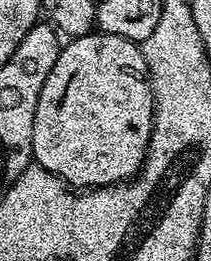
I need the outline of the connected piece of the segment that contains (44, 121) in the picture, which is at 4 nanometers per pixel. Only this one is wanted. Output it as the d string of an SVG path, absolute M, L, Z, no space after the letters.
M92 32L80 38L70 39L60 49L57 56L57 64L53 64L53 72L49 72L49 76L45 76L45 88L41 88L41 96L37 100L37 112L33 120L33 144L31 145L31 152L37 165L49 172L53 172L61 181L66 182L72 188L115 186L119 182L126 182L134 178L143 166L143 161L149 148L154 119L155 97L151 91L151 77L145 64L142 45L125 40L121 36L109 36L108 34Z

